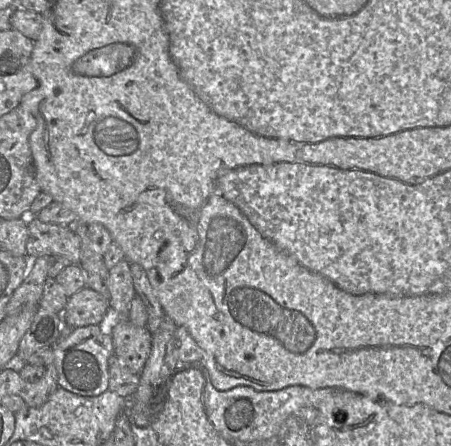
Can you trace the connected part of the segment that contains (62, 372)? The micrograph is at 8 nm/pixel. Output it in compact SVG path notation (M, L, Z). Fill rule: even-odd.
M105 324L75 328L53 348L35 352L25 363L44 367L54 364L58 387L79 396L95 397L108 390L109 367L113 358L115 358L114 348L109 334L109 324Z

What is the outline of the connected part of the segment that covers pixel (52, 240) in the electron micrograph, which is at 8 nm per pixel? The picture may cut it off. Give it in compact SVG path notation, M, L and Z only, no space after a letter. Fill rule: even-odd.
M37 216L27 217L29 260L39 257L62 256L71 264L80 264L80 239L74 227L44 223Z

